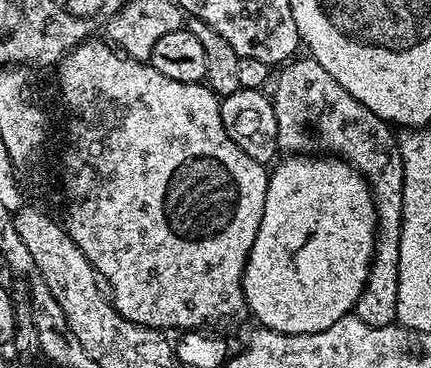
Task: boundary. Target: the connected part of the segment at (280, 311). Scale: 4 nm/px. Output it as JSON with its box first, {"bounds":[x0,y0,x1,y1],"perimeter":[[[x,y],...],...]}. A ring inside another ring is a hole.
{"bounds":[243,153,375,335],"perimeter":[[[291,153],[283,157],[275,171],[273,167],[273,174],[267,181],[265,213],[261,217],[257,237],[243,270],[243,296],[247,302],[247,311],[255,314],[254,322],[258,326],[286,335],[317,333],[321,329],[329,329],[333,321],[341,321],[341,317],[354,312],[355,302],[357,297],[361,297],[361,289],[371,268],[371,258],[375,252],[375,232],[371,229],[363,231],[363,248],[355,255],[355,261],[349,263],[347,269],[341,269],[341,275],[337,279],[339,283],[327,283],[333,263],[339,255],[335,251],[338,238],[333,229],[335,215],[331,211],[367,211],[368,197],[369,203],[375,203],[371,196],[371,186],[359,172],[338,157]]]}

